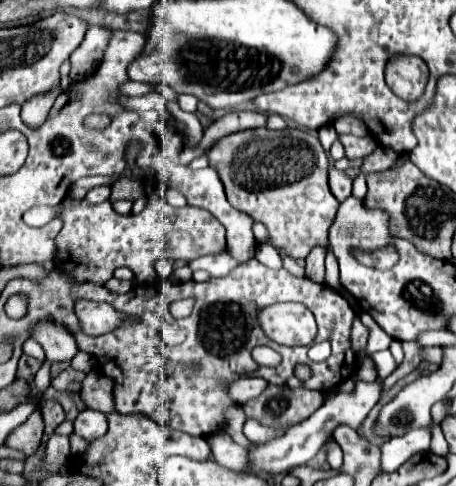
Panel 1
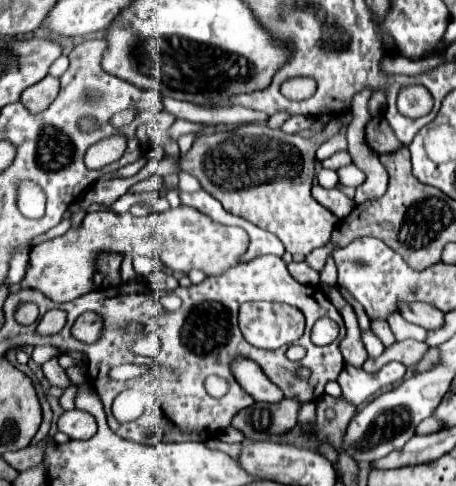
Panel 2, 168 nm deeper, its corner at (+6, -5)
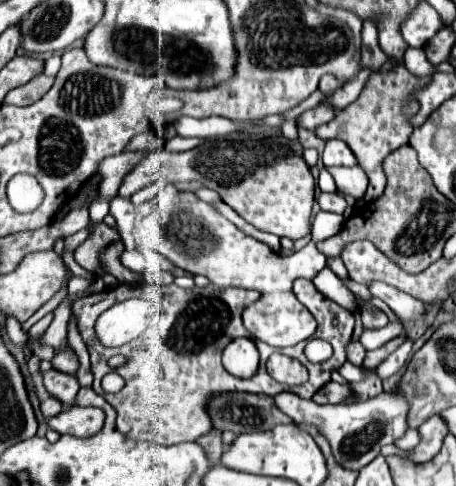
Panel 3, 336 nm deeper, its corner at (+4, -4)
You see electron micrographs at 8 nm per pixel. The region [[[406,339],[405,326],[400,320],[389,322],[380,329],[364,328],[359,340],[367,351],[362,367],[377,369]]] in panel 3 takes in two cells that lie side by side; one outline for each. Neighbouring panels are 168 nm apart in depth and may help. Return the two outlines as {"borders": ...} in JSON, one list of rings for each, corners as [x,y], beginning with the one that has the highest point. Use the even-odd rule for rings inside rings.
{"borders":[[[[389,322],[380,329],[363,329],[359,342],[367,352],[384,346],[398,336],[405,336],[405,326],[402,322]]],[[[398,336],[392,339],[390,342],[385,343],[384,346],[378,349],[373,349],[366,352],[366,357],[364,359],[364,364],[362,367],[367,367],[367,369],[377,369],[378,365],[387,359],[388,355],[391,355],[400,344],[407,339],[407,336]]]]}

